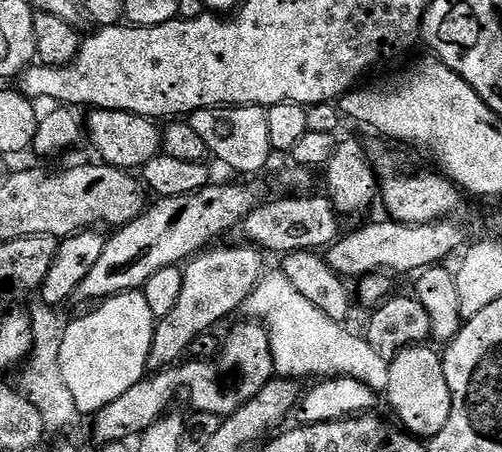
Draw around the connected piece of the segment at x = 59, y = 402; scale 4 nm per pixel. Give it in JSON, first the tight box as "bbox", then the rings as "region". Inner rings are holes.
{"bbox":[18,300,80,431],"region":[[[40,300],[34,301],[30,306],[30,327],[33,332],[33,348],[26,362],[26,369],[18,388],[21,393],[35,404],[40,410],[41,419],[44,420],[47,431],[62,430],[79,421],[80,415],[76,408],[76,402],[64,383],[63,373],[60,372],[60,344],[62,343],[62,322],[56,318],[57,314],[50,306]]]}

